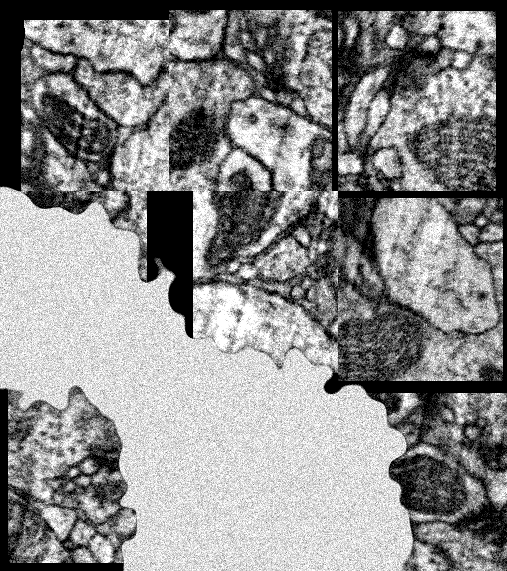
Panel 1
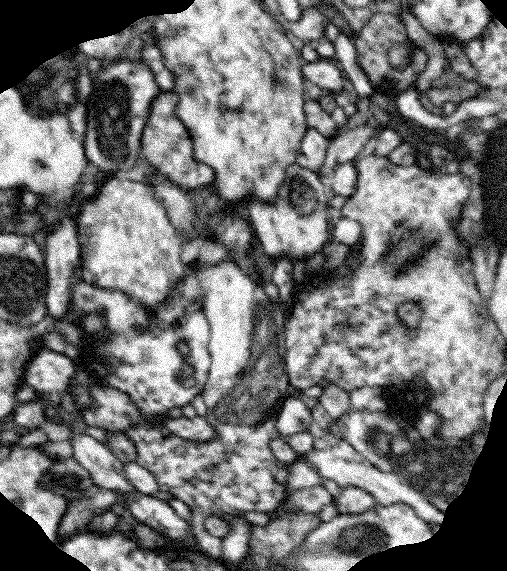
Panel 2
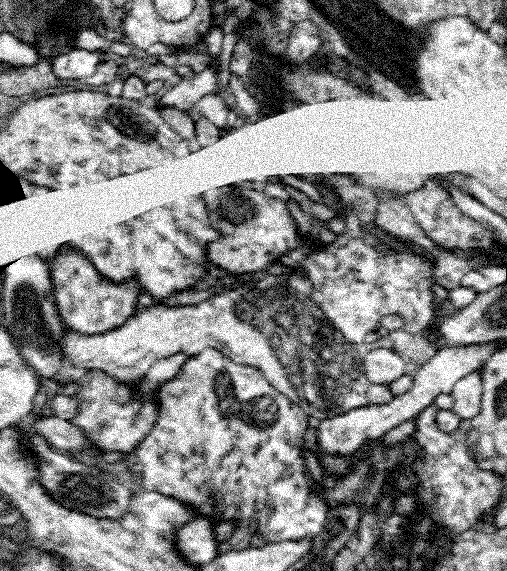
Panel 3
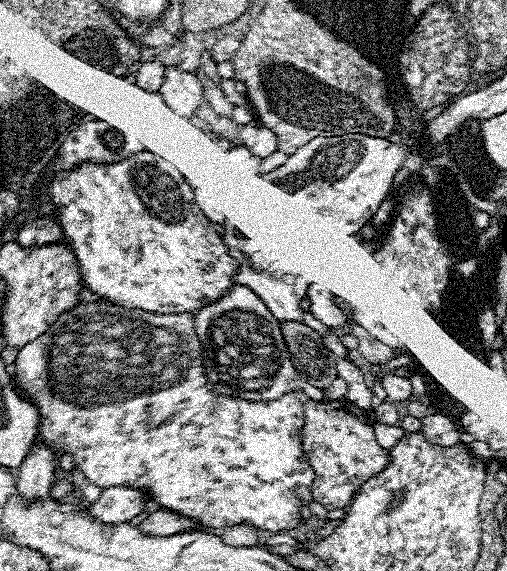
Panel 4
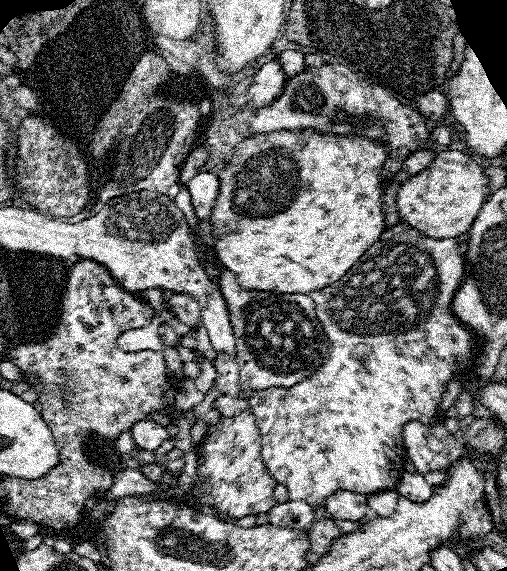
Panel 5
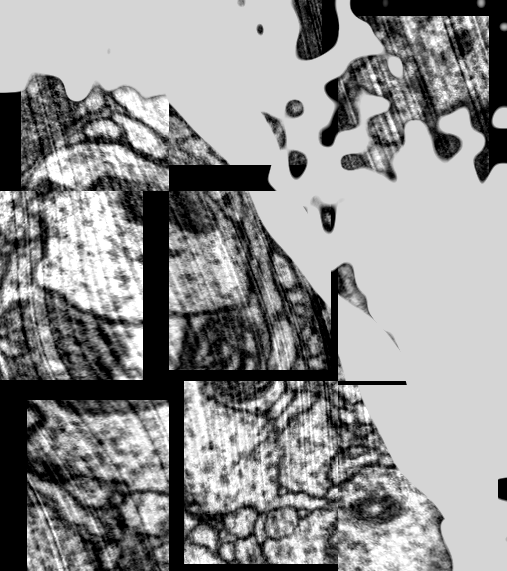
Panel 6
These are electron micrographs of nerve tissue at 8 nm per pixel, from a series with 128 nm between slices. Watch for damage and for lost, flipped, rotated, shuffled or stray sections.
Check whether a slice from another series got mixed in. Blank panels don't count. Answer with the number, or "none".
none

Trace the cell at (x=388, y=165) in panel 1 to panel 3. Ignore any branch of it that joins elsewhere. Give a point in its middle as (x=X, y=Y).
(x=216, y=110)

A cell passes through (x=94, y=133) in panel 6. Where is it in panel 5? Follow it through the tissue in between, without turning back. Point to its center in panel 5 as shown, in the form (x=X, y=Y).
(x=291, y=62)

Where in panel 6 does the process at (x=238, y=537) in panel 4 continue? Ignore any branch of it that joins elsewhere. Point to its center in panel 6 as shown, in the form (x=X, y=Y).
(x=244, y=522)

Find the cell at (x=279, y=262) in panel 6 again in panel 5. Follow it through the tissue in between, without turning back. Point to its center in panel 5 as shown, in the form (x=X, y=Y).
(x=186, y=310)

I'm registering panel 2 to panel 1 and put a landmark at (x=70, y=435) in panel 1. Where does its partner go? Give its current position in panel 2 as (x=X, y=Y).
(x=372, y=359)

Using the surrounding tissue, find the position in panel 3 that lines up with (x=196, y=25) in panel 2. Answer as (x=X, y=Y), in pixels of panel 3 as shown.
(x=24, y=142)

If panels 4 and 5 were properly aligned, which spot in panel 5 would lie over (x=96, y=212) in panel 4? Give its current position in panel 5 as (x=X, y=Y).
(x=358, y=166)

